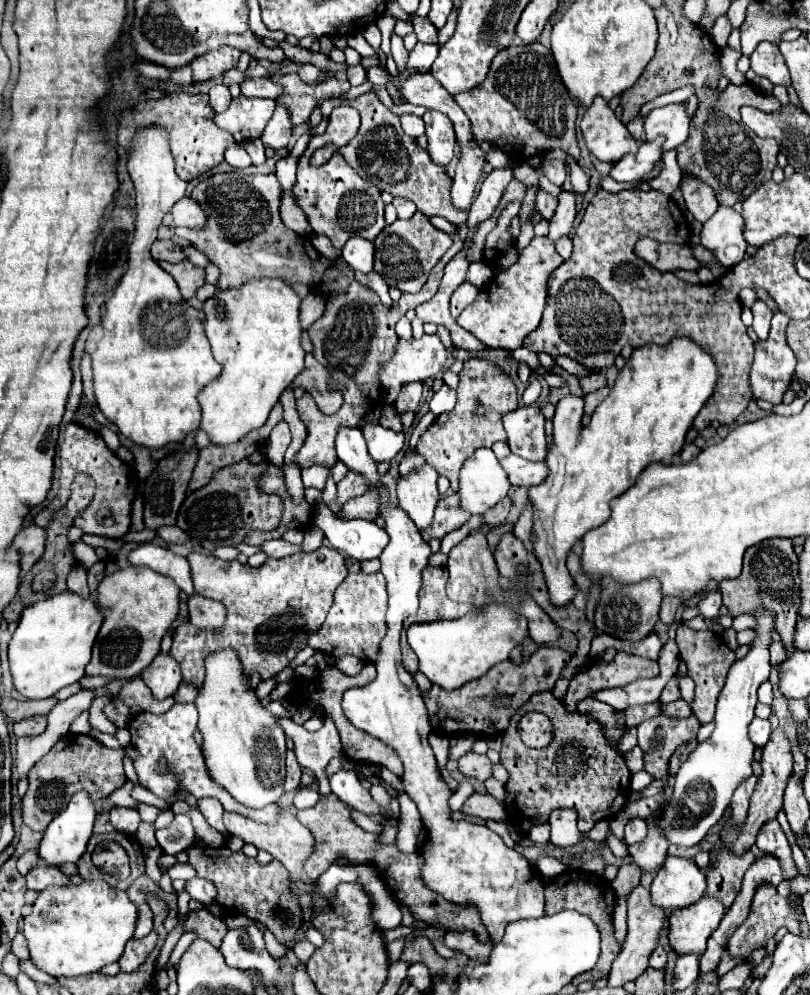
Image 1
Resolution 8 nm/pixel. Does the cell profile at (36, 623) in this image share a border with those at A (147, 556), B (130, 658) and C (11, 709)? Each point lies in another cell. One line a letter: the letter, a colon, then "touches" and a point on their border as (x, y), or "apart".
A: apart
B: touches (98, 631)
C: touches (38, 699)

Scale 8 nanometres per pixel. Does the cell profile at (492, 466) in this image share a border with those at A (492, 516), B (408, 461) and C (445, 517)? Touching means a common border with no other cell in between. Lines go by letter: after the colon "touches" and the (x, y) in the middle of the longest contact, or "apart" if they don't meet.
A: touches (494, 505)
B: apart
C: touches (460, 505)

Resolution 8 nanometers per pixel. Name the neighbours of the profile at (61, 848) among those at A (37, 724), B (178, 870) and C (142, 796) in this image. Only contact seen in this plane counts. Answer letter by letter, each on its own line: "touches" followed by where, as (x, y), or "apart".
A: apart
B: apart
C: apart

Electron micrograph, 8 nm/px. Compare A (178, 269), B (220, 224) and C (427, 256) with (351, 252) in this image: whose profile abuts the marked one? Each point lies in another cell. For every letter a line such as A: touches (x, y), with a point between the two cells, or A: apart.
A: apart
B: touches (348, 263)
C: touches (373, 254)

